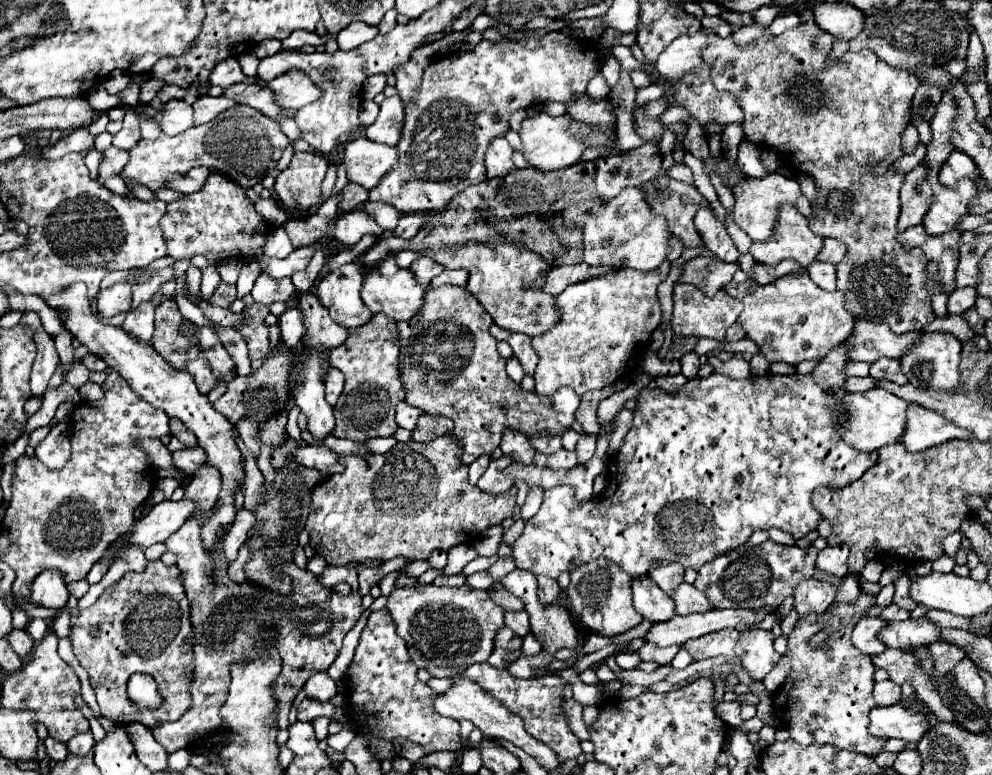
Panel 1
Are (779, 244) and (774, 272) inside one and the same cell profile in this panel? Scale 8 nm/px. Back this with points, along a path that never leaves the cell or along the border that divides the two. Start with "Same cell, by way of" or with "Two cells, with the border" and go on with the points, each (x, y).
Two cells, with the border (756, 263), (766, 264), (767, 266), (777, 266), (777, 264), (780, 264), (782, 261), (790, 260), (797, 262), (798, 265), (802, 266), (802, 269)

